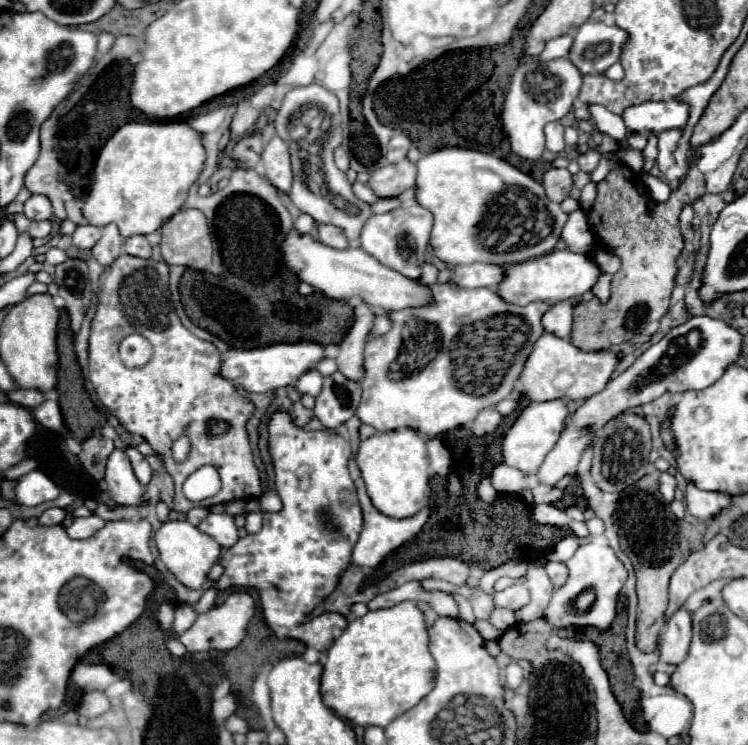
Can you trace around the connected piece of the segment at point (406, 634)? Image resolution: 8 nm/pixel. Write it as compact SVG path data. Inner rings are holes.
M414 600L400 602L392 608L382 608L352 620L340 638L332 642L326 654L322 672L322 700L340 718L360 726L386 726L396 716L416 706L432 688L436 680L436 662L428 652L428 628L422 610Z

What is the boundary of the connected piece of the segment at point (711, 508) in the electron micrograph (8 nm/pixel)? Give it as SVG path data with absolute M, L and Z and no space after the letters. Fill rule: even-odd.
M688 482L688 486L686 486L686 506L688 506L690 514L694 514L700 520L714 518L720 510L728 508L730 502L732 502L732 496L728 496L724 492L700 490L692 482Z

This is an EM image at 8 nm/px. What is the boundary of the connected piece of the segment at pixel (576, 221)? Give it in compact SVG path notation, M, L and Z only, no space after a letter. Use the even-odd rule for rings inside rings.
M582 212L570 214L570 220L564 226L562 238L572 252L588 252L592 248L594 236L592 236L592 230L588 228L588 220L582 216Z

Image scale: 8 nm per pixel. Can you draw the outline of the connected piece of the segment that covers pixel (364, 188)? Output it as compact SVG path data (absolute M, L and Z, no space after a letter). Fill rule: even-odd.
M354 182L354 194L360 200L378 200L378 196L372 192L372 188L368 188L368 184L364 184L364 182Z

